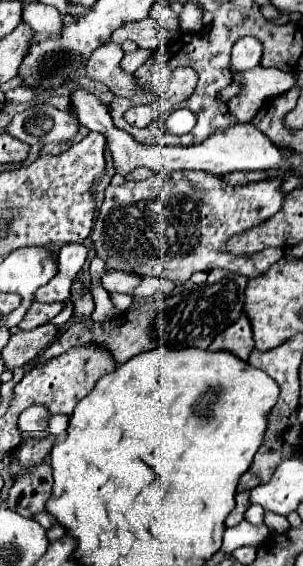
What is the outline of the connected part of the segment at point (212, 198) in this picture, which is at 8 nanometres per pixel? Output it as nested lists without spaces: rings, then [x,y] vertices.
[[[181,170],[171,174],[153,174],[141,182],[127,182],[123,186],[107,186],[105,200],[99,210],[99,216],[93,226],[93,242],[97,254],[105,260],[105,270],[119,268],[131,270],[141,276],[161,276],[167,280],[185,282],[191,274],[207,268],[225,268],[249,278],[261,276],[271,264],[275,264],[281,256],[283,249],[267,248],[262,254],[255,256],[229,256],[223,250],[223,242],[233,236],[235,232],[247,230],[269,216],[273,216],[285,202],[285,192],[281,190],[281,178],[267,178],[261,182],[249,182],[241,186],[231,186],[223,176],[199,170]]]

